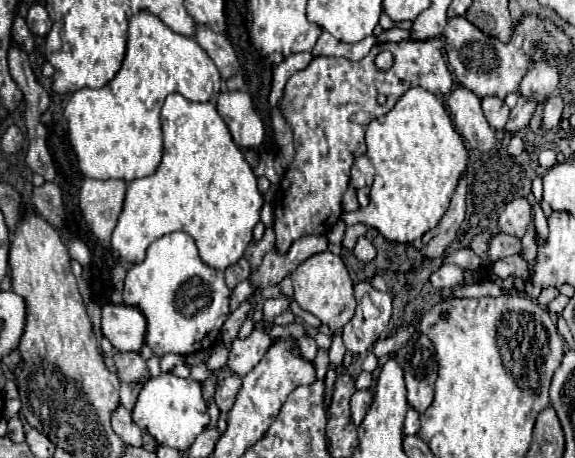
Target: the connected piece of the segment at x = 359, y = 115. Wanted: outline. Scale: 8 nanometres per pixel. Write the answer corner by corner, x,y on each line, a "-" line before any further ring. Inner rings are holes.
438,38
434,40
404,40
398,44
374,44
370,54
358,62
352,62
348,58
332,58
332,56
318,56
314,58
308,68
296,72
290,76
284,88
284,96
280,100
280,110
286,118
286,122
292,126
294,132
294,146
296,156
292,166
286,170
278,192
274,196
274,232
276,232
276,248
280,254
286,254
294,240
302,238
304,234
326,234
334,222
338,222
342,214
342,196
348,188
350,180
350,166
354,158
362,156
366,152
364,132
370,124
370,120
384,116
394,108
394,104
400,100
400,96
414,86
422,86
430,90
436,96
446,96
452,90
452,74
442,58
442,42
-
384,50
390,50
394,56
394,64
388,70
378,70
374,60
-
386,94
386,104
378,106
376,96

